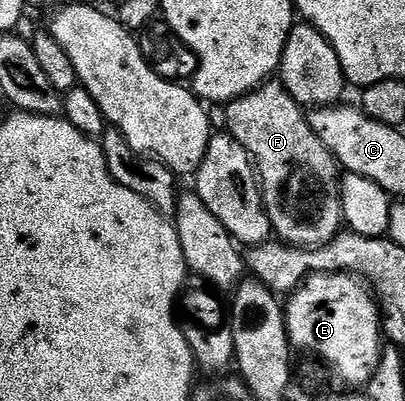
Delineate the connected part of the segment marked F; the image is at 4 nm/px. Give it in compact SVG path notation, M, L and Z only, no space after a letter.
M269 81L264 86L234 99L224 107L226 113L227 134L248 150L256 168L260 184L260 196L264 202L264 211L272 223L272 230L279 242L290 247L315 249L325 247L340 234L344 223L342 201L340 200L340 183L342 168L336 159L318 141L314 129L308 123L305 108L296 103L279 81Z

